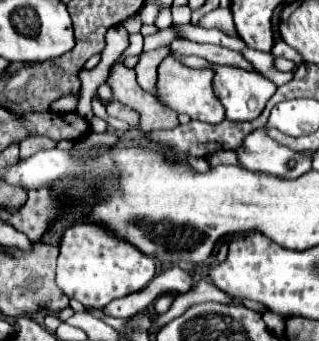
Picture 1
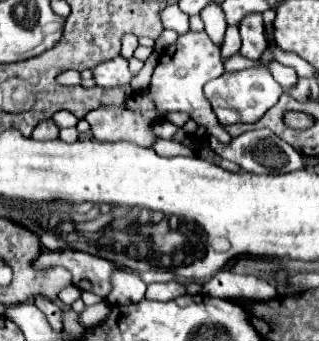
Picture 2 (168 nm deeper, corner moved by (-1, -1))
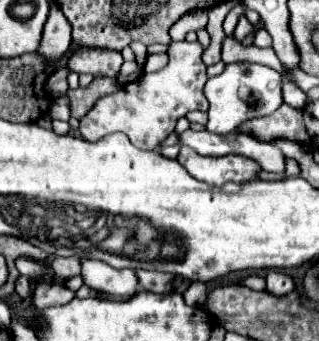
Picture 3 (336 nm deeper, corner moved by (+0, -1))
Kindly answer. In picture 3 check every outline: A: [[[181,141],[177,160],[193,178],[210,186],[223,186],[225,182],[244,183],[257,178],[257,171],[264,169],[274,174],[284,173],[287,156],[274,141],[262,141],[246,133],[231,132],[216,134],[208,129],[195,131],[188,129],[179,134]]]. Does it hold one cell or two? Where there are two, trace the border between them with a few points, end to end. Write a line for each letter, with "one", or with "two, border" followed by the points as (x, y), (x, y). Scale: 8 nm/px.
A: two, border (181, 145), (188, 145), (203, 154), (220, 156), (235, 153), (252, 159), (261, 168)

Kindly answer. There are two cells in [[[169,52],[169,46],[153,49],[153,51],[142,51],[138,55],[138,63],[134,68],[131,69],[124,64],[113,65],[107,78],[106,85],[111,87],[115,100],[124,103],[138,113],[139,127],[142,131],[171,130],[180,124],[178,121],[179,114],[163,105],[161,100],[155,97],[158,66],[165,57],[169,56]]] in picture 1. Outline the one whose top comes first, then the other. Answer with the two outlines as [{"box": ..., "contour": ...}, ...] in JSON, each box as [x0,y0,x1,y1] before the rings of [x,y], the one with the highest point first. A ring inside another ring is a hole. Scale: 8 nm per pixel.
[{"box":[133,46,169,94],"contour":[[[164,46],[153,49],[153,51],[142,51],[138,55],[138,63],[133,69],[136,72],[138,84],[142,89],[155,94],[158,66],[165,57],[169,56],[169,52],[169,46]]]},{"box":[106,65,180,131],"contour":[[[113,65],[106,85],[111,87],[115,100],[138,113],[142,131],[171,130],[180,124],[176,111],[163,105],[155,94],[142,89],[133,68]]]}]

